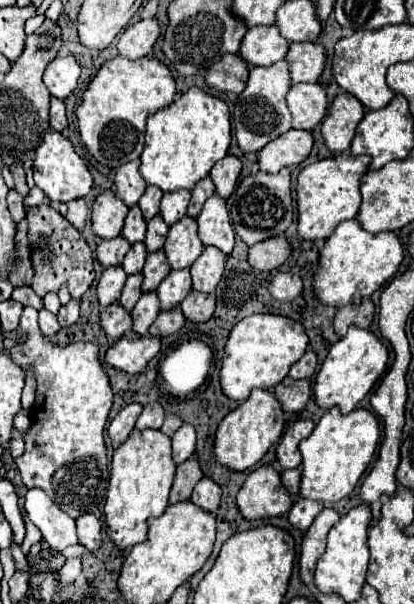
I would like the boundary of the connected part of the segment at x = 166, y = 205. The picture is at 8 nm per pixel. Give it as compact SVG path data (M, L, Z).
M174 190L164 194L162 204L160 204L160 214L168 224L178 222L186 214L186 206L190 202L190 192L188 190Z

